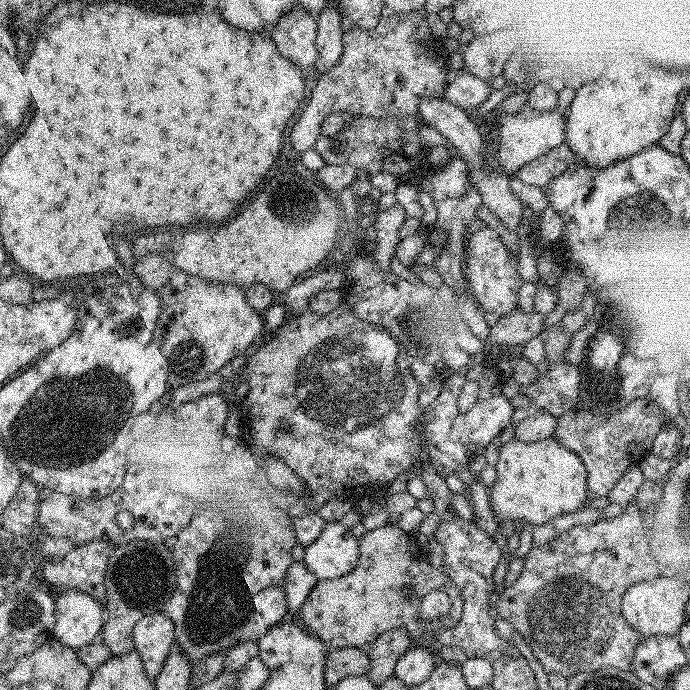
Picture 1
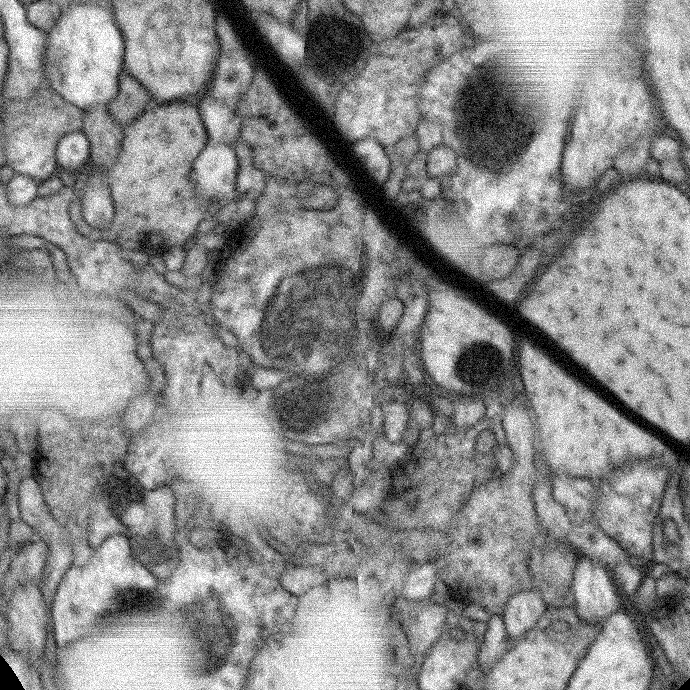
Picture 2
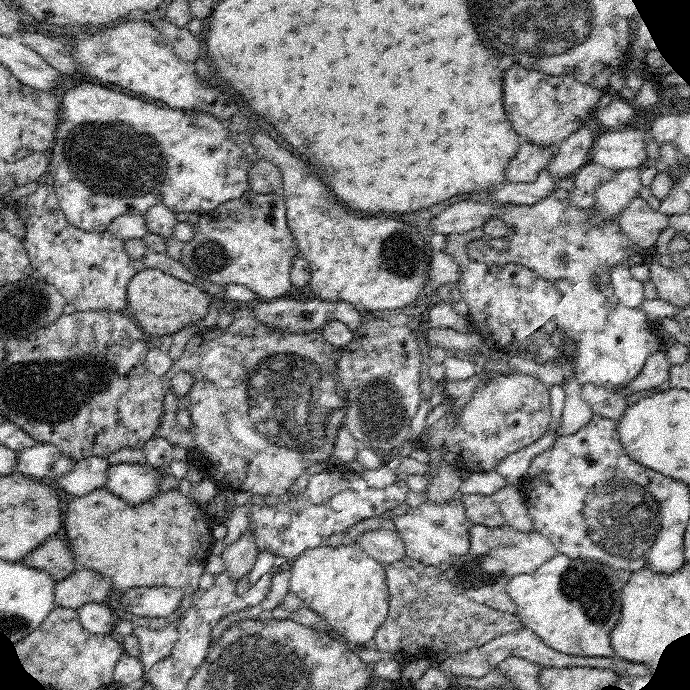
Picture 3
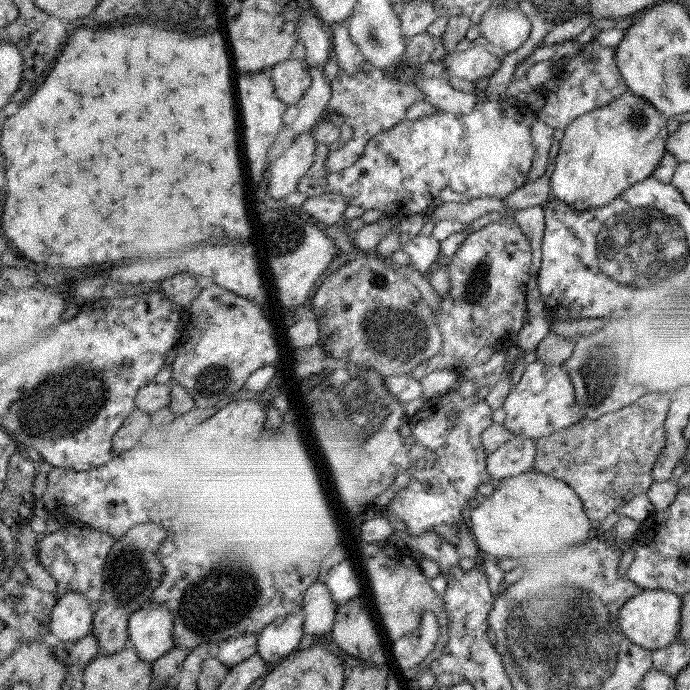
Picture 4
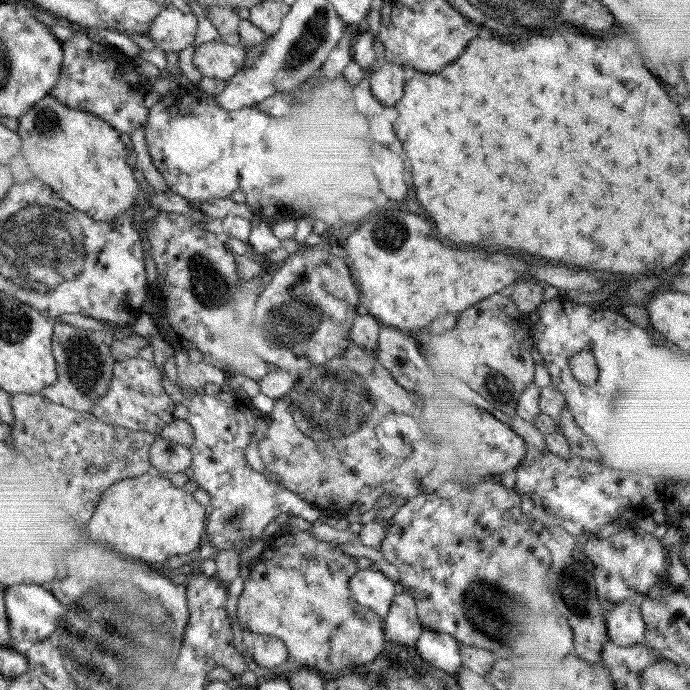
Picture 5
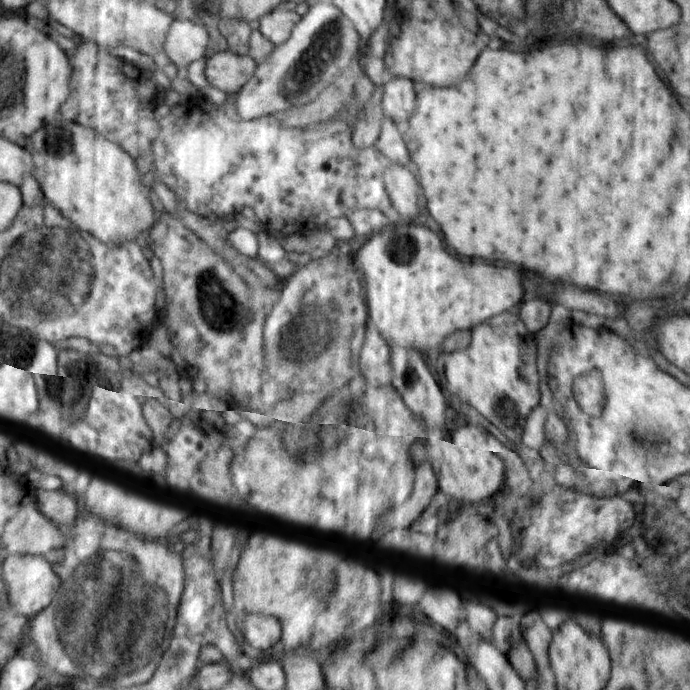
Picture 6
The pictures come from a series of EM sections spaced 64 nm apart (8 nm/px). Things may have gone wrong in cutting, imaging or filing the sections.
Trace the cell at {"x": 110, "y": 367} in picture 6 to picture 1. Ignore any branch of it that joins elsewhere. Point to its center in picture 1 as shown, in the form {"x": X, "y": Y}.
{"x": 613, "y": 377}

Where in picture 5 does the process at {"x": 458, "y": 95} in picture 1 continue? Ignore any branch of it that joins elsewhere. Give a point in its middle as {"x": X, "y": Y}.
{"x": 310, "y": 30}

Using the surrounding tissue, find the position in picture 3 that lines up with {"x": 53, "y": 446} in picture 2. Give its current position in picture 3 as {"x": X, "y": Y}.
{"x": 413, "y": 637}

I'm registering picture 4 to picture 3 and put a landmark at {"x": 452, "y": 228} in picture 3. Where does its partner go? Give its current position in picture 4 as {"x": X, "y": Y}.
{"x": 297, "y": 175}

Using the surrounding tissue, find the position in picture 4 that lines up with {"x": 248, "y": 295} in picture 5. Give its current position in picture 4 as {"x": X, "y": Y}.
{"x": 434, "y": 297}

